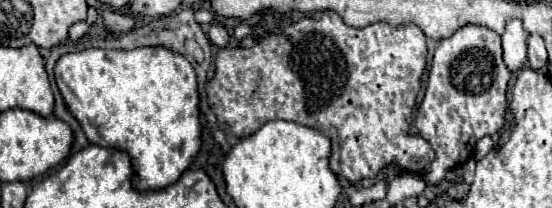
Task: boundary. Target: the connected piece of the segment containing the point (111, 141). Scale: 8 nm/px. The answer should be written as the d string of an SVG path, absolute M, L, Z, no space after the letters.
M153 46L135 50L89 48L75 54L63 54L55 64L55 82L69 112L77 118L91 144L117 148L131 156L135 190L161 190L171 186L191 166L201 148L197 76L187 58L173 54L173 50Z

